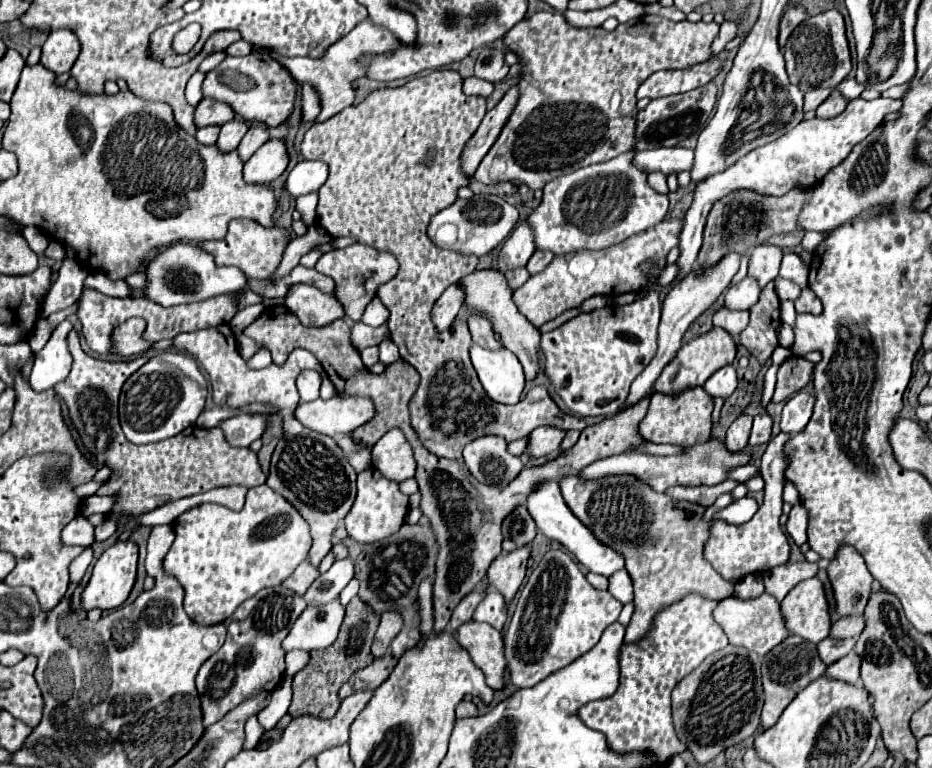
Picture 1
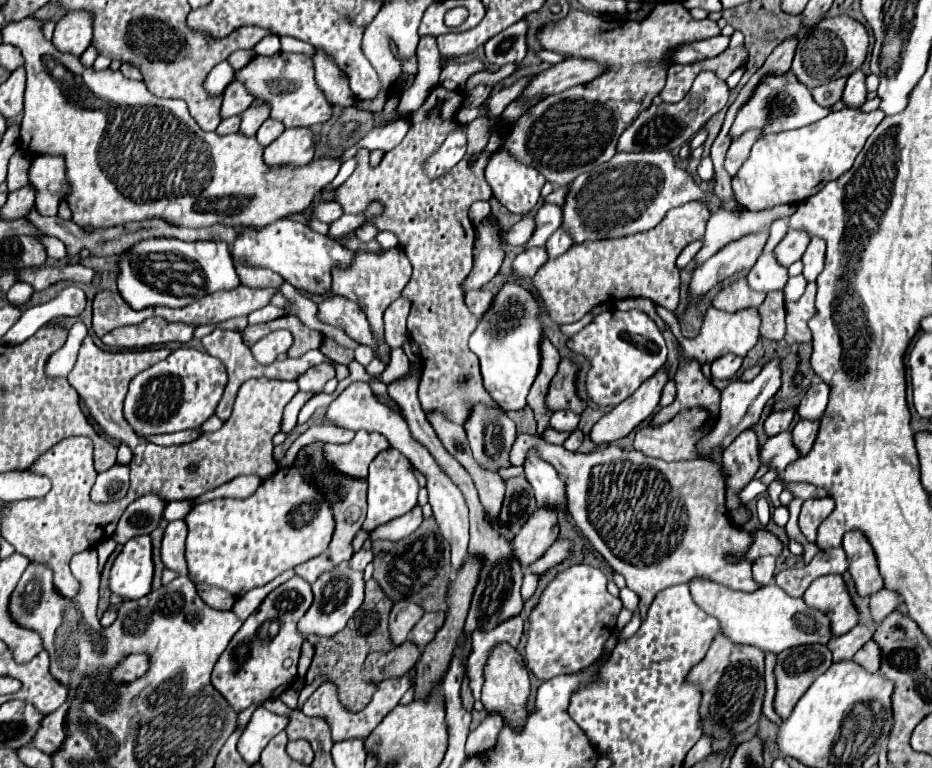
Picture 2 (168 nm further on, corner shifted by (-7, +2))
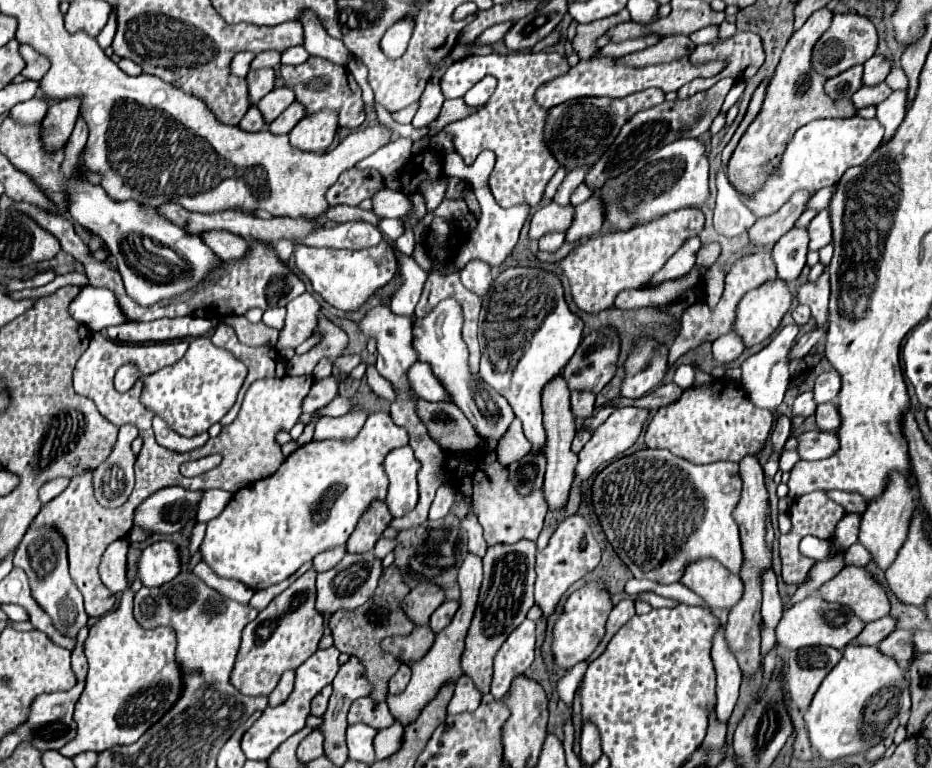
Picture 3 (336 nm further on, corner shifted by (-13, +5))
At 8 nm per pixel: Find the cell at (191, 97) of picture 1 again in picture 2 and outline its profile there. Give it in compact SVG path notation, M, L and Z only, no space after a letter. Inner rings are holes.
M220 62L214 70L210 70L210 74L206 76L206 82L204 82L204 90L210 94L210 96L218 96L224 92L224 88L232 82L232 72L234 68L228 64L228 62Z

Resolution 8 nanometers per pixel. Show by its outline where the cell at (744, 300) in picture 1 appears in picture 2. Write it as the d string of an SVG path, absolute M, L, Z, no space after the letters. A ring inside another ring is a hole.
M770 252L758 258L758 262L748 272L746 280L752 290L766 294L772 290L782 290L788 280L788 272L784 266L776 262L776 258L772 258L772 252Z

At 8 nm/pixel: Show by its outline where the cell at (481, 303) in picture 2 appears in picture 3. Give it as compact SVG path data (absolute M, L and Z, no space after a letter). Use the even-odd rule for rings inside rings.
M472 259L464 265L464 269L460 269L460 279L466 289L470 289L482 297L482 295L486 295L486 287L490 287L490 283L492 283L490 265L480 259Z

